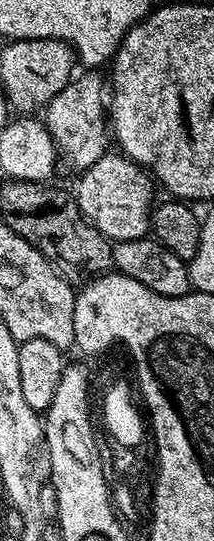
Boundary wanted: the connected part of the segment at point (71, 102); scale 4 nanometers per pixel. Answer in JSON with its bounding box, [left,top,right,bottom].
[43,71,113,171]

